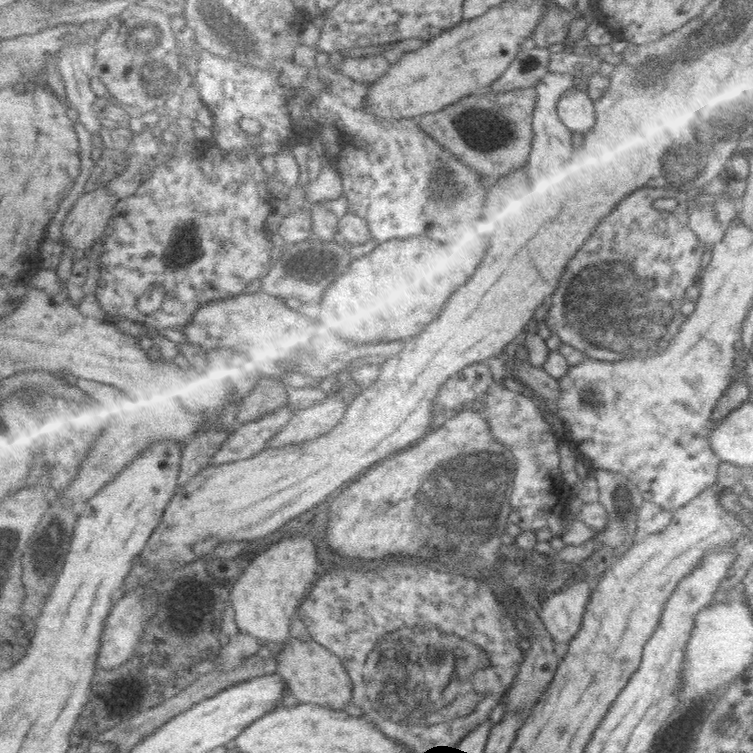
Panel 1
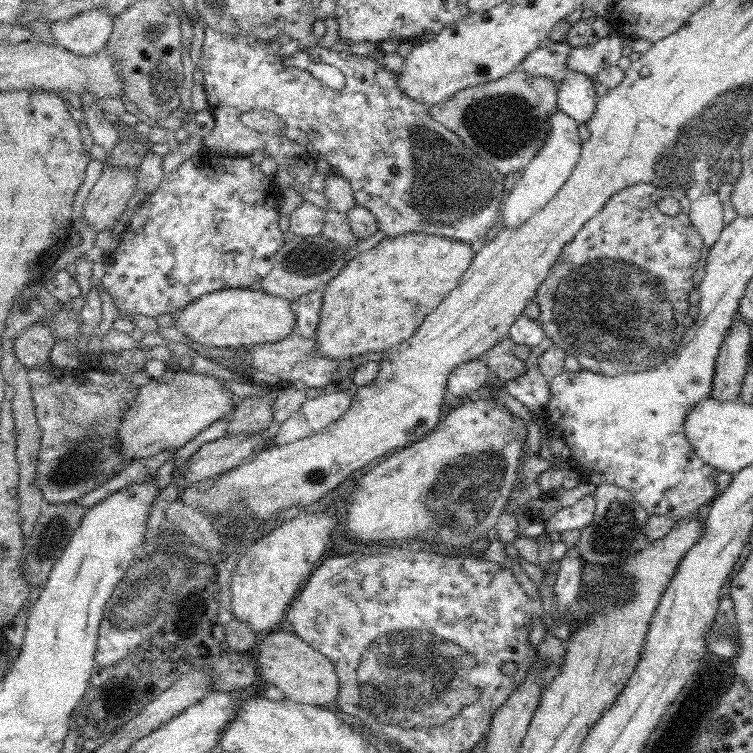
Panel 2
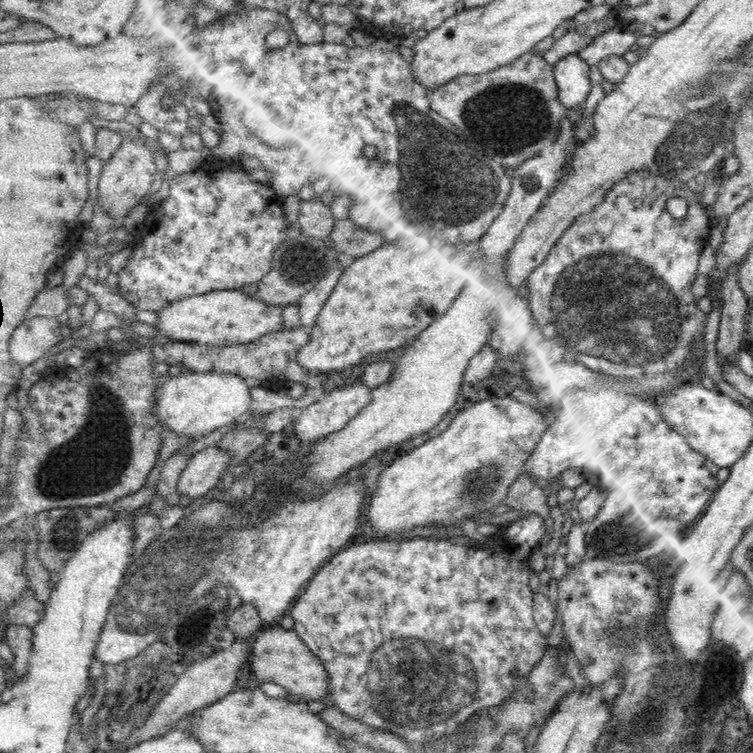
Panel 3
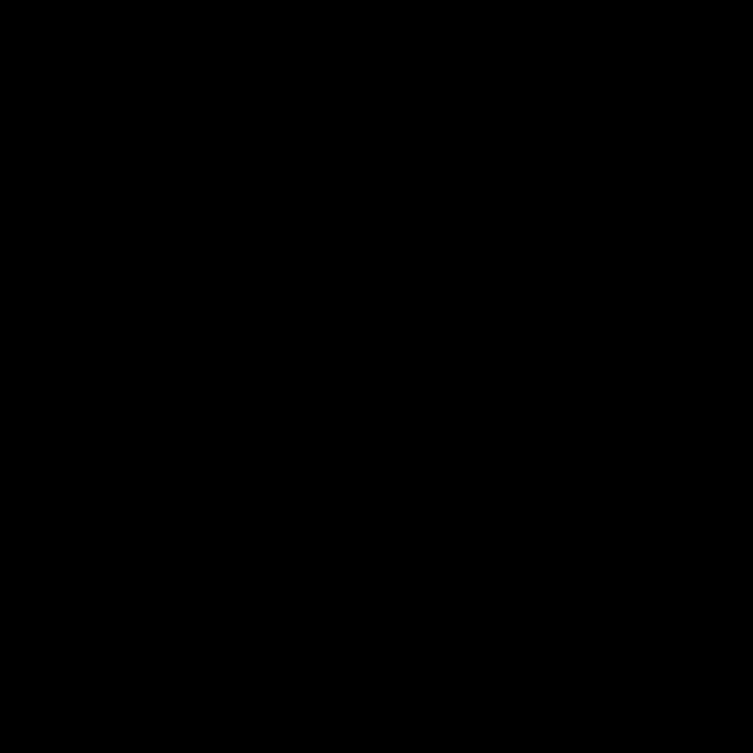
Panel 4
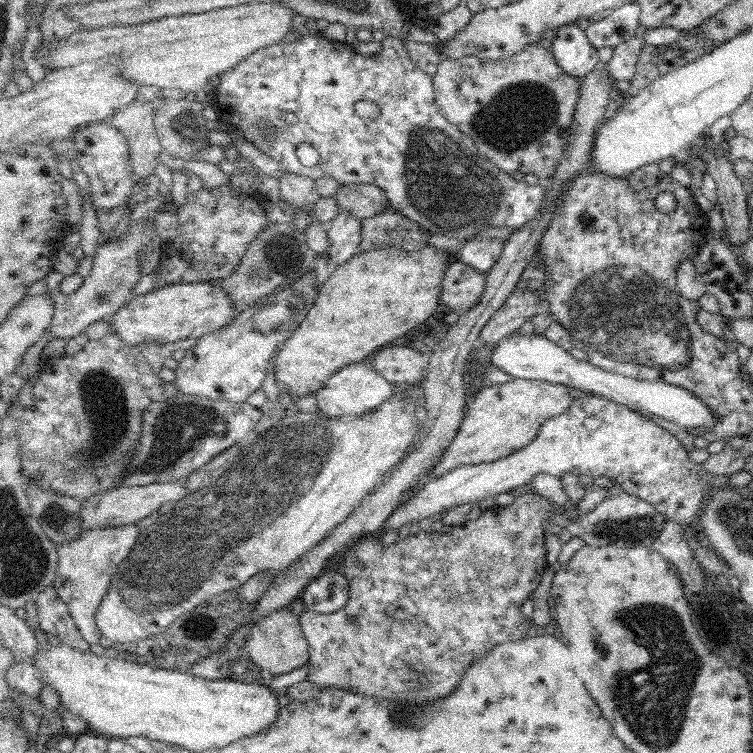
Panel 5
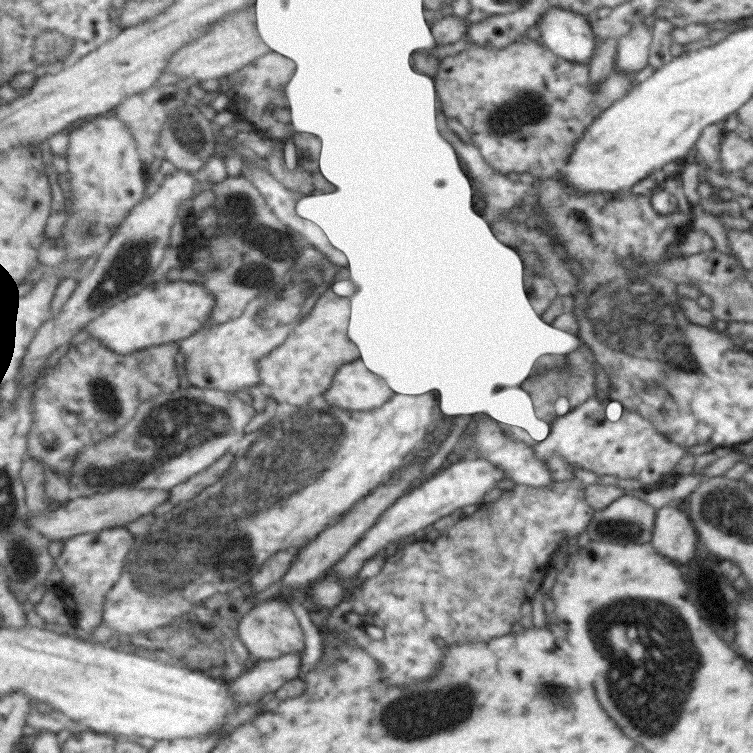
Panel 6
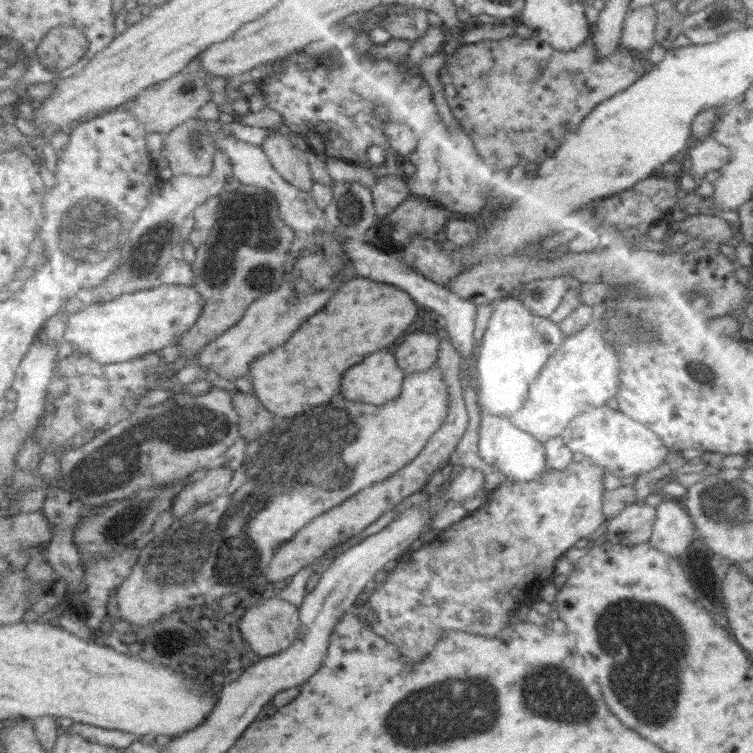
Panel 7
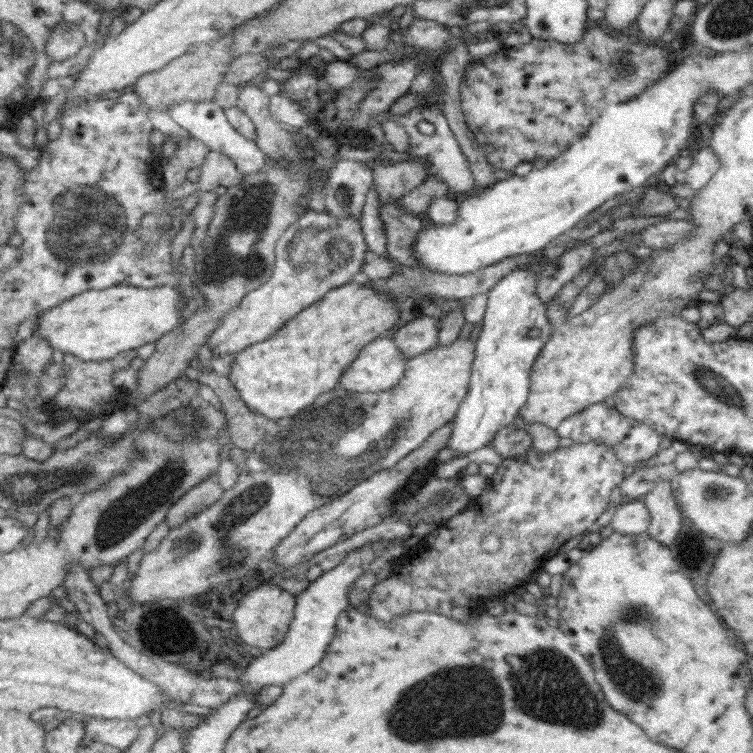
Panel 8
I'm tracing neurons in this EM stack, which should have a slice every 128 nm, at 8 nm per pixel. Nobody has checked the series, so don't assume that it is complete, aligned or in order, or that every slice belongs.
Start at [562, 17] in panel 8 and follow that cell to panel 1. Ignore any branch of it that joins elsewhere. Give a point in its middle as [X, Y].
[577, 111]

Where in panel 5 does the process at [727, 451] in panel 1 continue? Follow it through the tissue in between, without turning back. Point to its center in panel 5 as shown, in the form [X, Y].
[523, 357]

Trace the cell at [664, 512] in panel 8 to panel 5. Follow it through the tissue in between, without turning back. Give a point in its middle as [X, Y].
[672, 544]

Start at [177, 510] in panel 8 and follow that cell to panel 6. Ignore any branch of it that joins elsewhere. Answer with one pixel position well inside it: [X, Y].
[185, 492]

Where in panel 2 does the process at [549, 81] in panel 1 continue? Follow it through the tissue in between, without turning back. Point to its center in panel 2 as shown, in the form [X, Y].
[540, 183]

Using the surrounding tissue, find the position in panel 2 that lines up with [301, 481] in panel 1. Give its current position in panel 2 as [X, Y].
[295, 484]

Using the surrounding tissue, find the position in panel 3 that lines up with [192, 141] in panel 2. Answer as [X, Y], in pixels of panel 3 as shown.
[196, 145]

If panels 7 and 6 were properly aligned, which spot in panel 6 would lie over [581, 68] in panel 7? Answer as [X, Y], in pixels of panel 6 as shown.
[585, 72]

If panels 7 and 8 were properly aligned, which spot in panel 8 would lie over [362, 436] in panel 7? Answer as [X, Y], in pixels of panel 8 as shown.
[358, 432]

